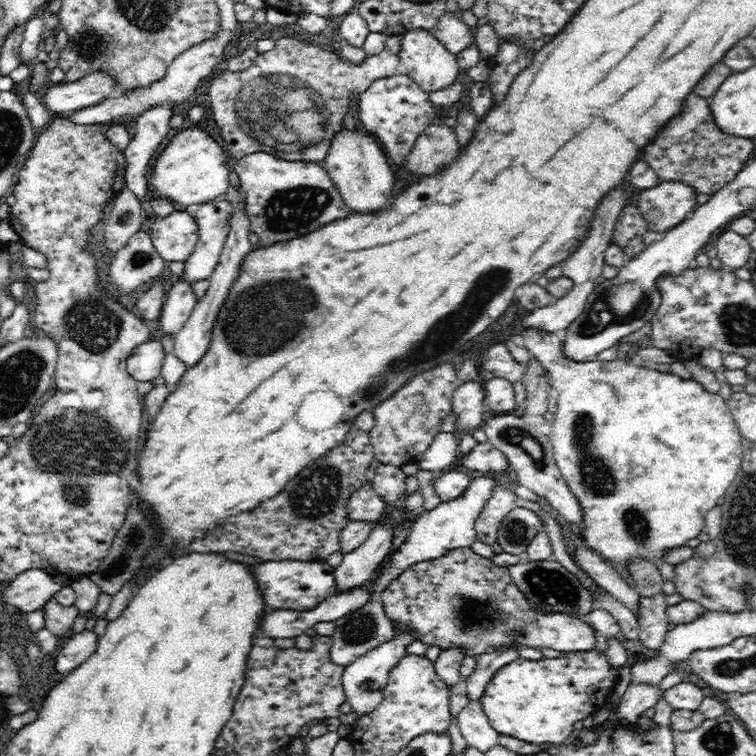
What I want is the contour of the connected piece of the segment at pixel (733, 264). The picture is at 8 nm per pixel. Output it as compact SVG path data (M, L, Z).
M733 230L726 231L718 237L715 245L717 257L730 270L746 266L751 255L751 246L748 239Z

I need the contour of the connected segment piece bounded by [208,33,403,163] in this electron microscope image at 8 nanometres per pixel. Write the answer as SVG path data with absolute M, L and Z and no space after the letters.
M403 33L388 36L381 53L367 55L360 63L345 61L334 51L304 43L290 37L276 38L274 49L259 53L246 70L224 71L212 80L208 88L208 100L212 118L220 128L221 136L228 147L228 155L240 159L254 152L267 152L291 162L320 163L326 159L334 134L342 130L342 120L348 108L358 101L359 94L379 78L392 76L399 65Z

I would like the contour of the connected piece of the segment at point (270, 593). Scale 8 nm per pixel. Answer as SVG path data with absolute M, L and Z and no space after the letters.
M263 561L254 566L254 576L264 590L268 606L284 611L306 611L318 606L335 590L335 568L326 561Z

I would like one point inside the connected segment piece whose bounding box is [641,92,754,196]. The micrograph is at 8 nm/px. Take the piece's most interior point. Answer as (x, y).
(690, 148)

